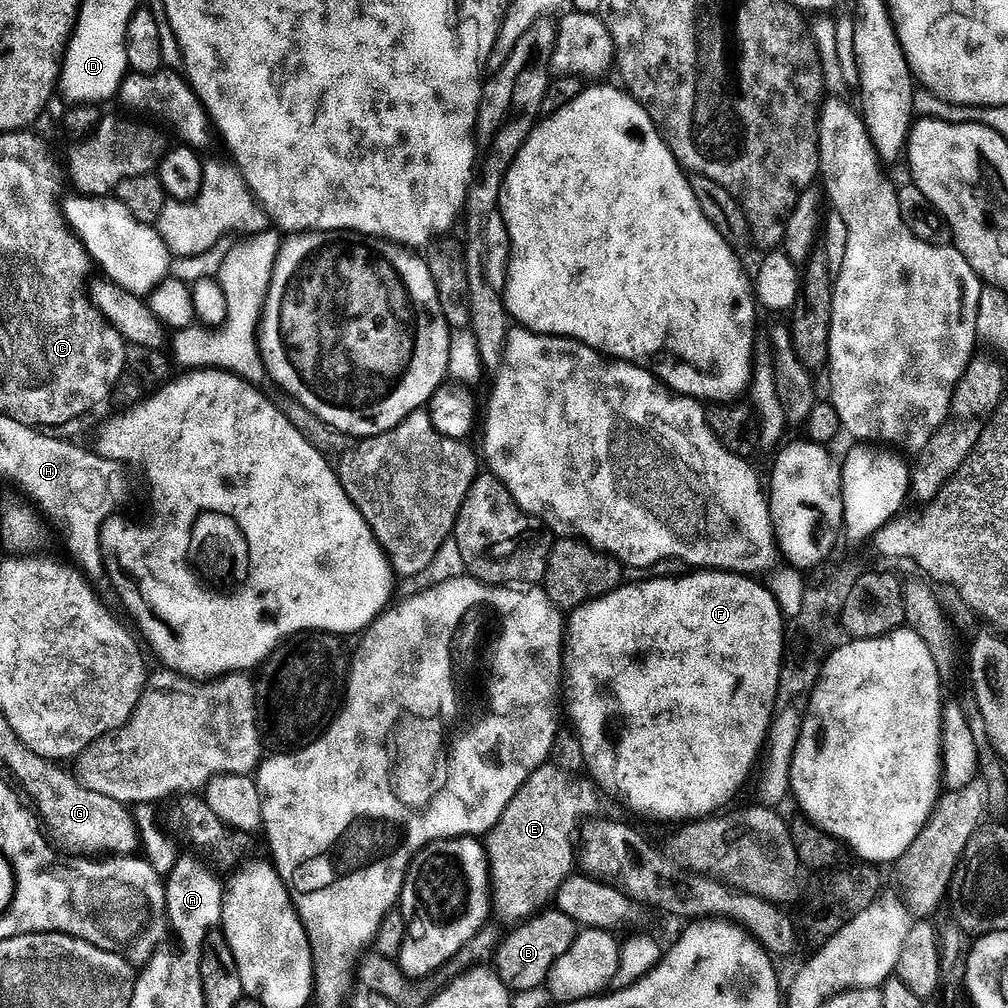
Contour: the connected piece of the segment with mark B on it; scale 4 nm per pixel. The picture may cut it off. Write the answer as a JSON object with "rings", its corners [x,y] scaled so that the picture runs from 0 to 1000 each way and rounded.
{"rings":[[[541,903],[505,925],[508,926],[497,935],[496,941],[492,944],[490,958],[505,981],[518,985],[543,977],[544,968],[550,962],[554,950],[558,950],[558,946],[571,938],[573,917],[558,904]]]}

